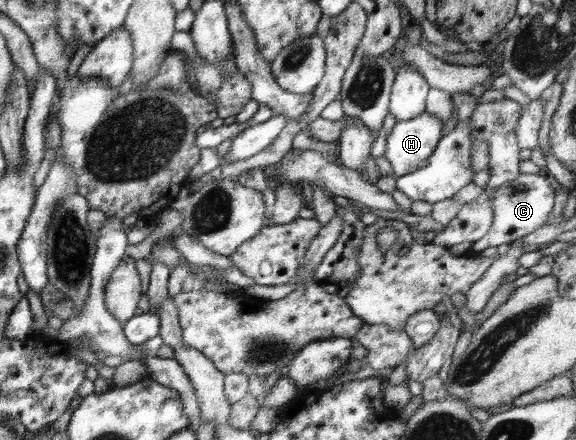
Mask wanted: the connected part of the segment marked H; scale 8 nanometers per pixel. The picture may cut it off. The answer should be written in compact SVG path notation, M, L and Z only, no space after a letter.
M425 110L408 121L397 121L391 133L387 136L385 158L392 164L395 177L411 174L414 170L425 166L433 154L437 143L441 140L443 121L437 115Z

